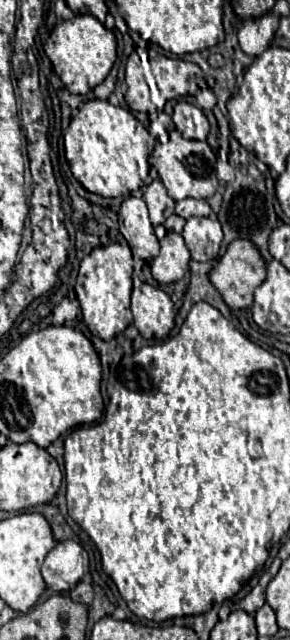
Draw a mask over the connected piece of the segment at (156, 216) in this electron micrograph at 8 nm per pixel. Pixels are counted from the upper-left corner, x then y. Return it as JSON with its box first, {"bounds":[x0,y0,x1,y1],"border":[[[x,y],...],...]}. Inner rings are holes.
{"bounds":[143,180,175,226],"border":[[[161,180],[151,182],[151,186],[143,194],[143,200],[149,206],[149,216],[151,216],[153,226],[163,224],[175,212],[175,202],[169,198]]]}

